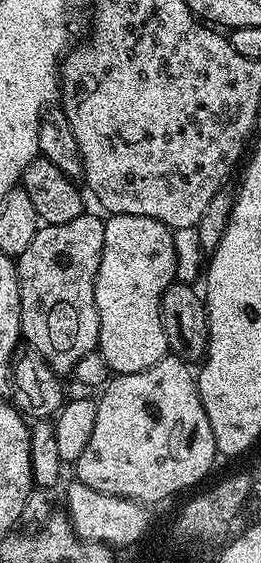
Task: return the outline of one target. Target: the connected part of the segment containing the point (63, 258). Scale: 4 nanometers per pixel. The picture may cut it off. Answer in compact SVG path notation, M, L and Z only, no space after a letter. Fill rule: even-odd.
M83 212L80 216L76 216L76 220L68 220L68 224L56 224L55 226L43 225L36 232L36 236L32 236L32 244L28 244L28 248L24 248L24 252L18 255L16 259L18 264L18 283L20 284L20 300L22 301L22 338L25 341L30 341L27 342L29 349L40 352L40 356L44 356L46 363L59 376L69 375L73 371L74 365L80 360L80 356L92 352L98 344L98 313L96 312L94 281L102 263L105 227L105 221L101 217L98 219L96 215L90 214L90 212Z

